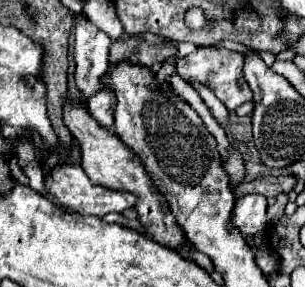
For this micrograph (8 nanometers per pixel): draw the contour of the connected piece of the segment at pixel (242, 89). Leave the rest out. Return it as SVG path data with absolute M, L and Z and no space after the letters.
M196 48L196 52L178 60L176 70L184 80L198 80L204 86L208 86L218 96L218 100L224 102L224 106L230 112L234 112L240 104L252 100L252 92L242 74L242 66L244 66L244 56L238 52L226 48Z

